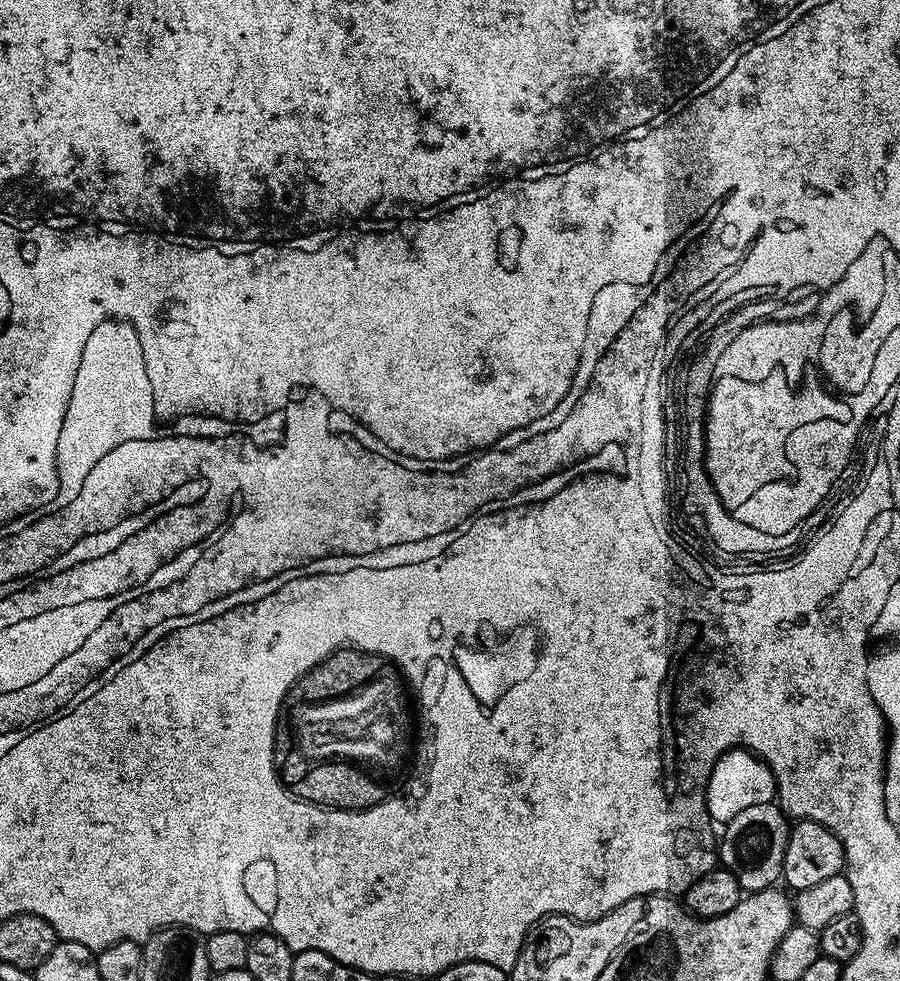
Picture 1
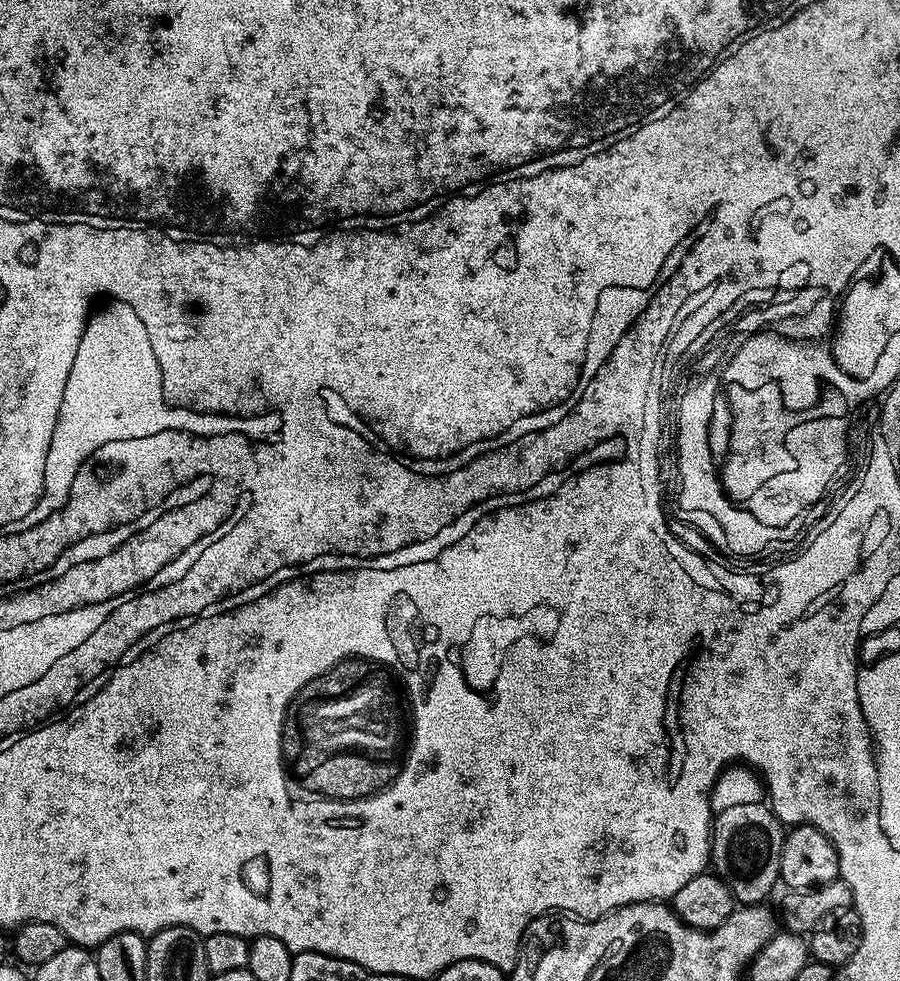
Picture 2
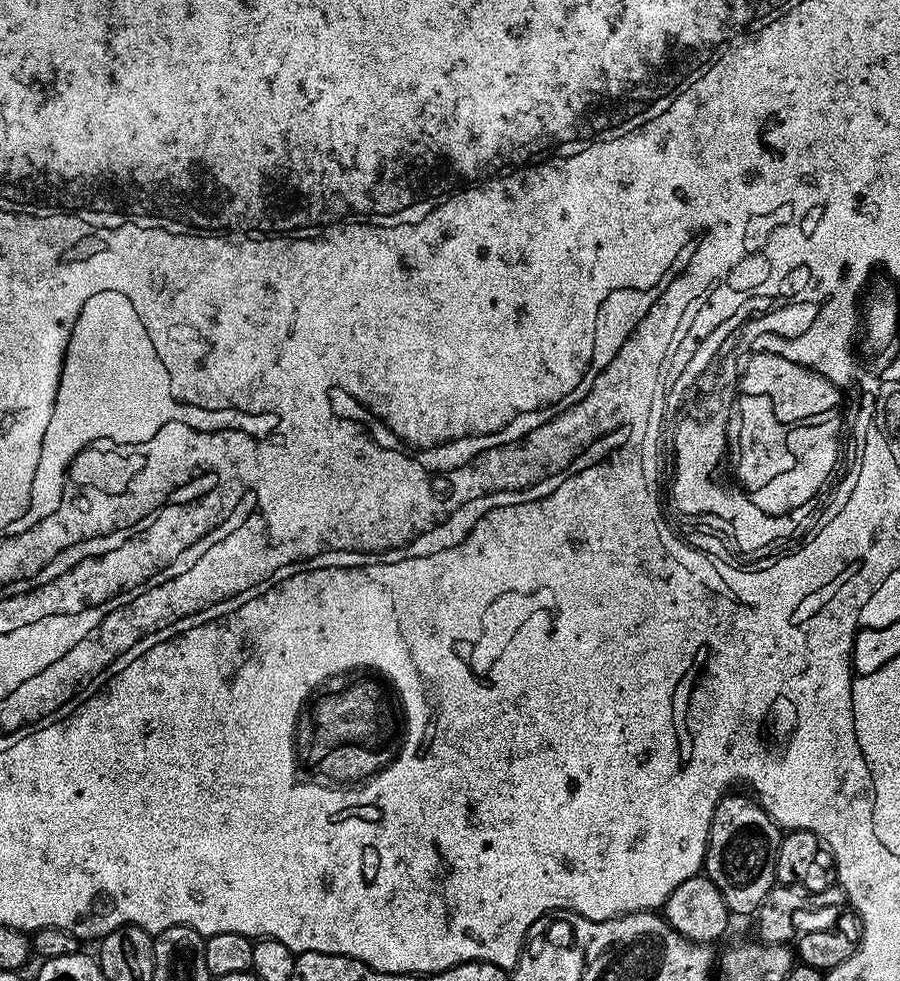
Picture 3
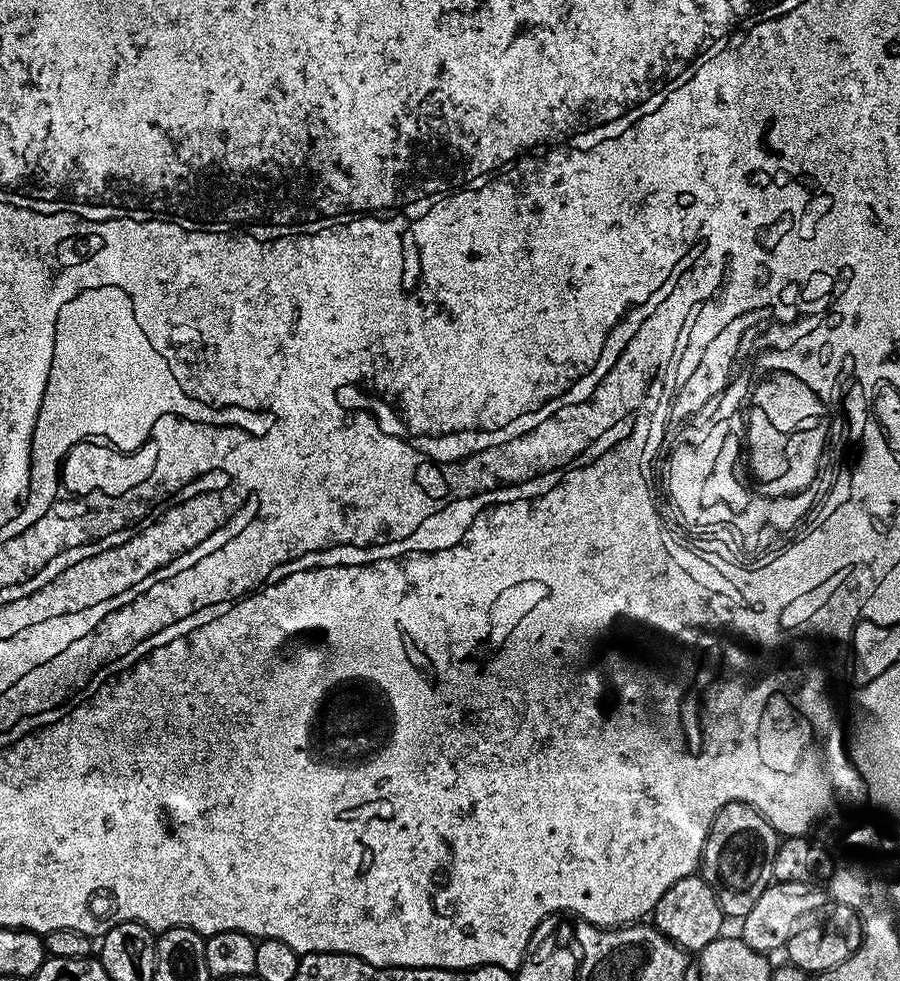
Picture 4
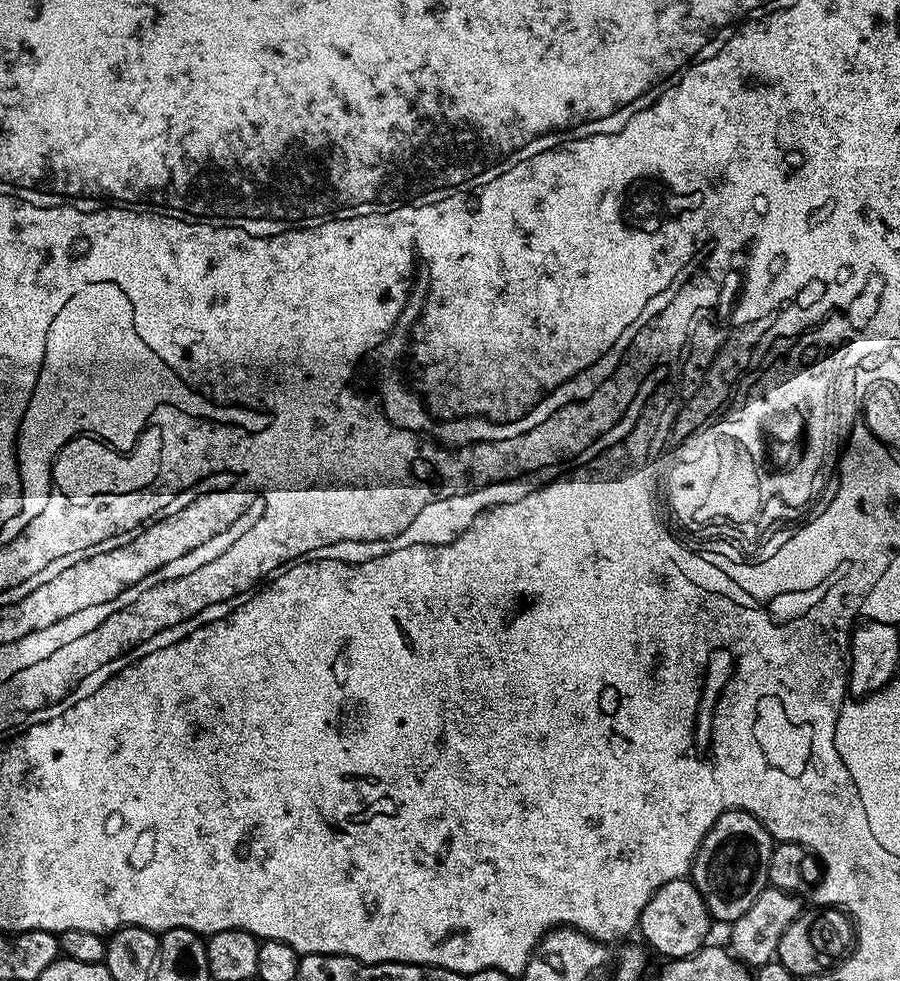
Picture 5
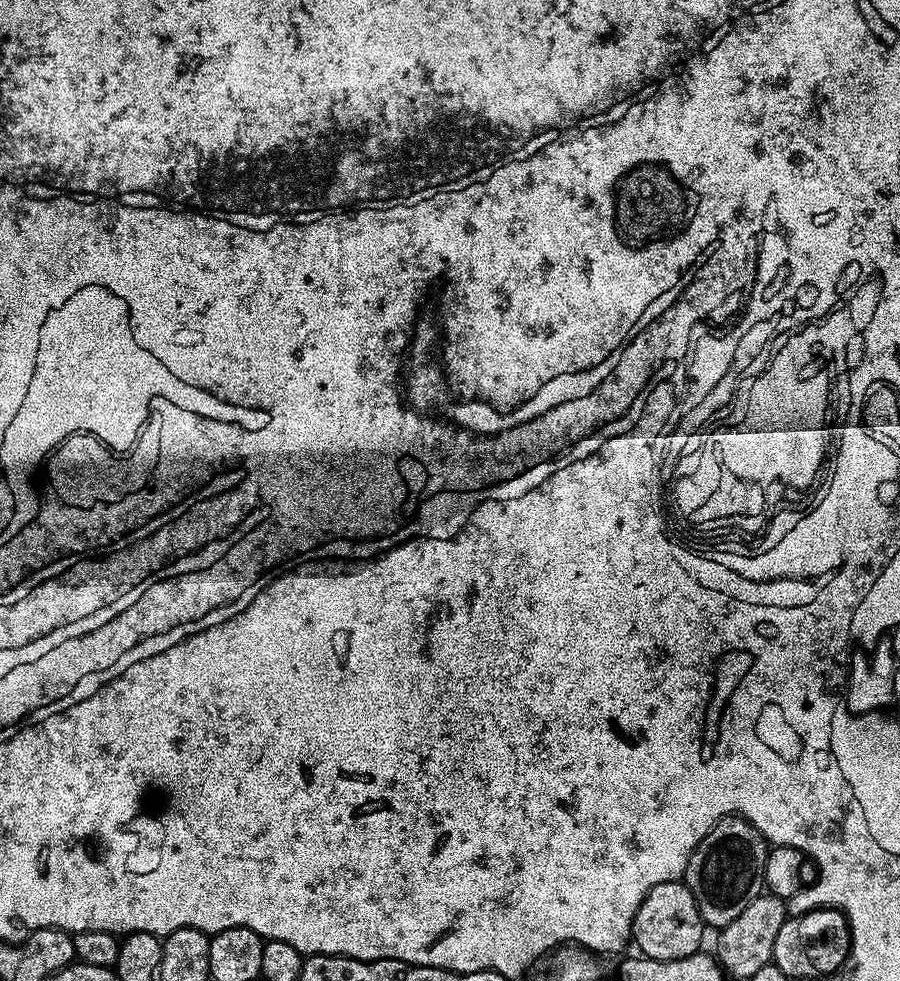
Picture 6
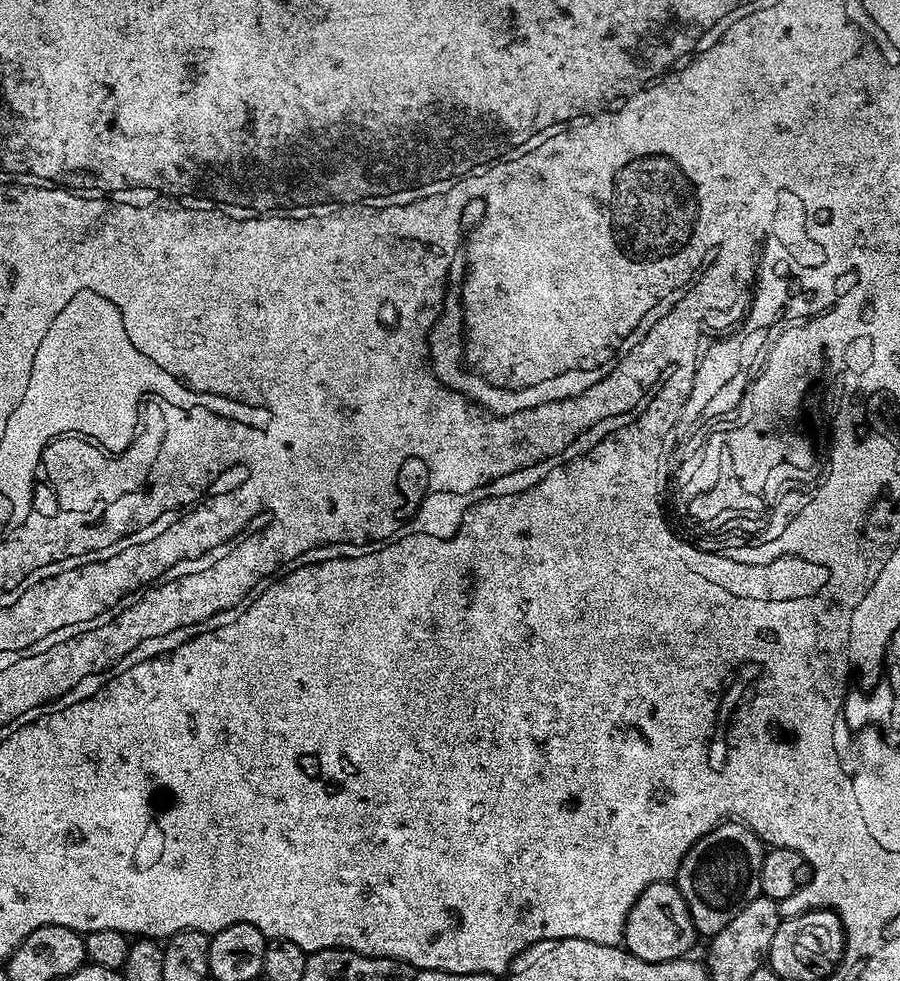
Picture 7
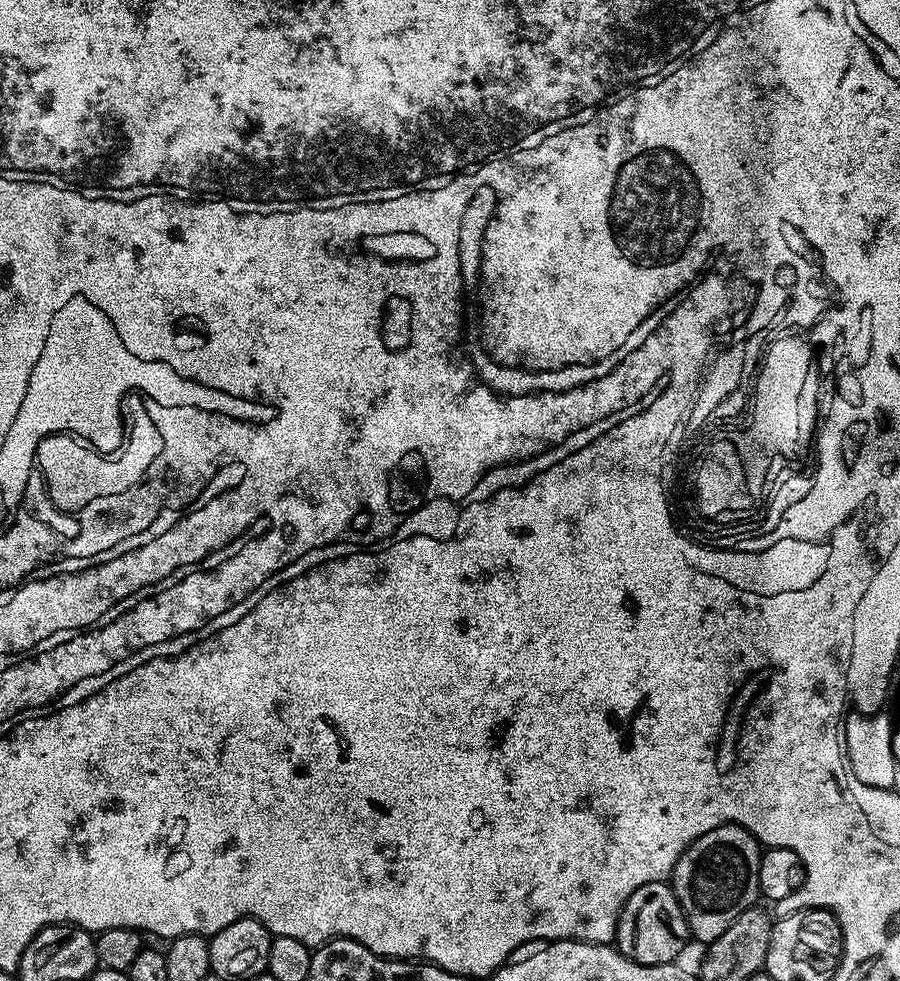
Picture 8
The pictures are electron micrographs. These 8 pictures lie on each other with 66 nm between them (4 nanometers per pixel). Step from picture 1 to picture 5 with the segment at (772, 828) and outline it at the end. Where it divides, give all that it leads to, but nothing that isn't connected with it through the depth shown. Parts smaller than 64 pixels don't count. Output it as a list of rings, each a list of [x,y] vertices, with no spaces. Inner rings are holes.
[[[729,810],[716,819],[696,851],[690,873],[691,882],[702,894],[713,921],[737,920],[754,906],[754,898],[769,887],[768,871],[773,847],[772,835],[751,811]]]

